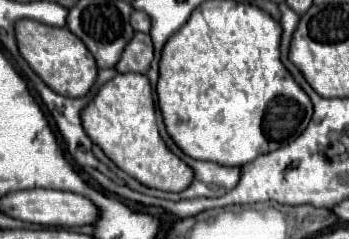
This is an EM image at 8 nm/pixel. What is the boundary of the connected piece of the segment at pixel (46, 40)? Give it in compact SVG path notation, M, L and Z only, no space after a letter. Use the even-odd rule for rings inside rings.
M30 19L16 23L16 41L22 57L28 61L34 73L56 93L66 97L84 97L98 79L98 65L88 47L72 35L66 27L46 27Z

